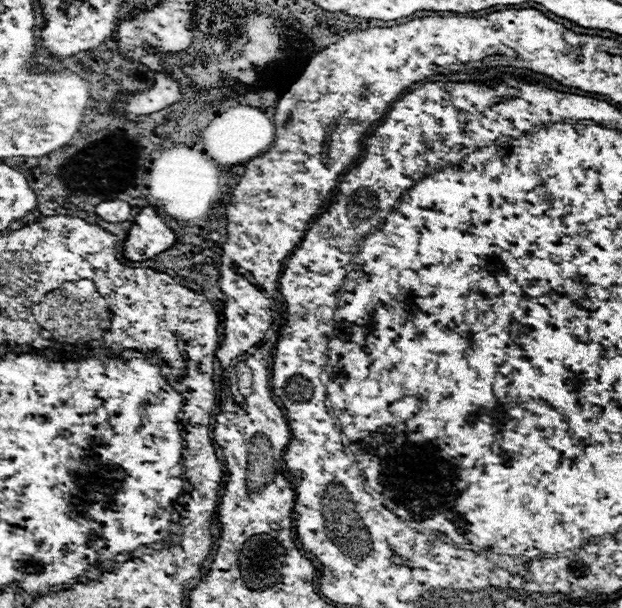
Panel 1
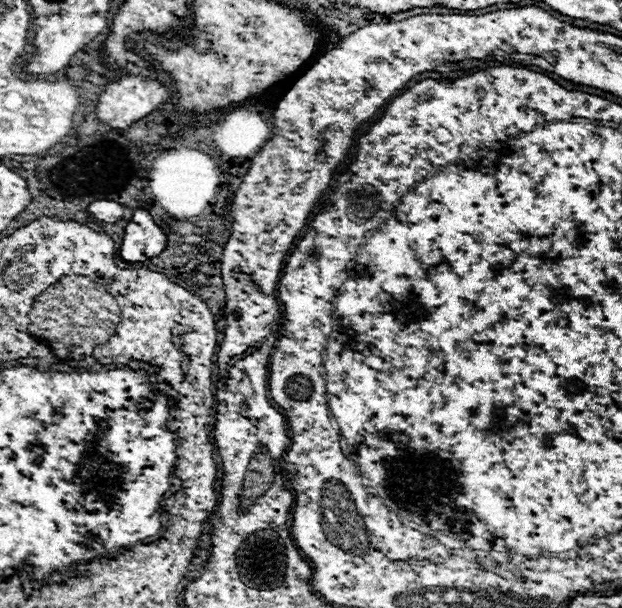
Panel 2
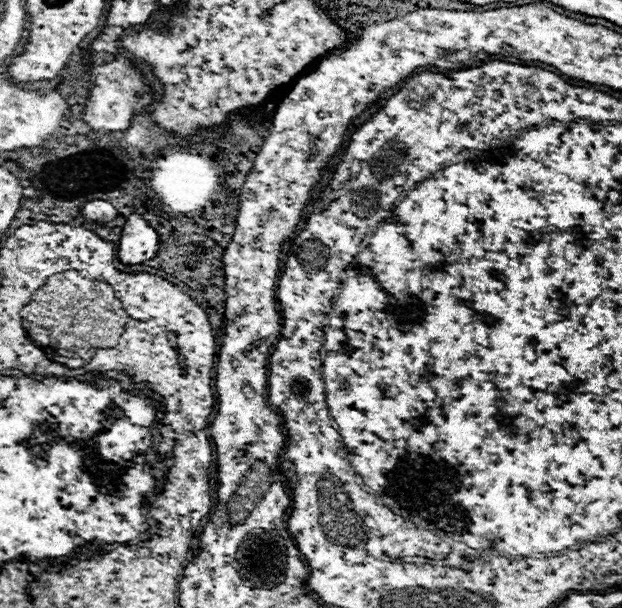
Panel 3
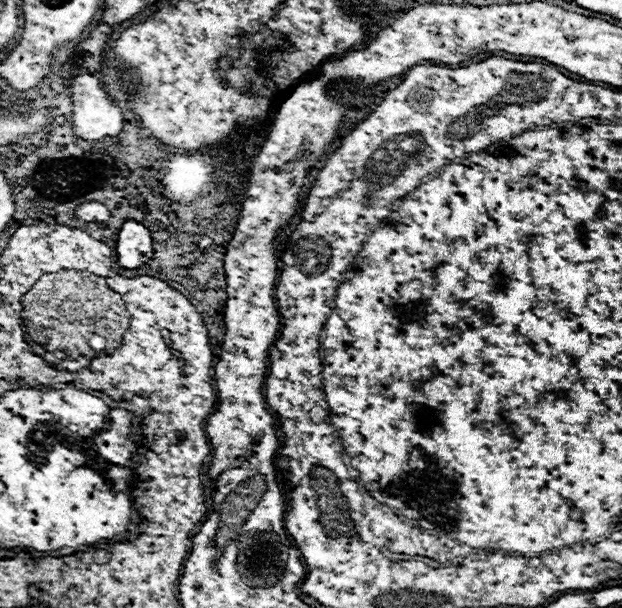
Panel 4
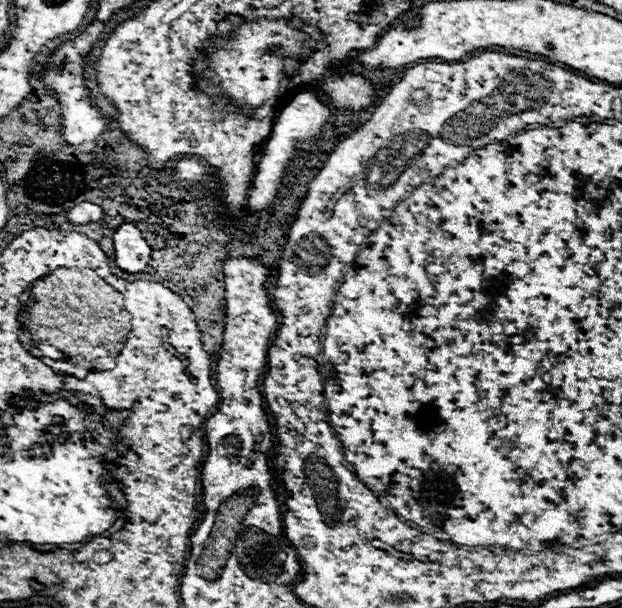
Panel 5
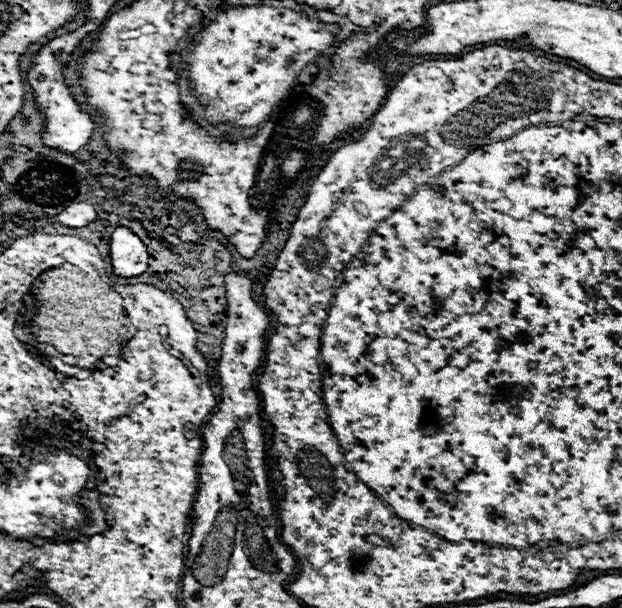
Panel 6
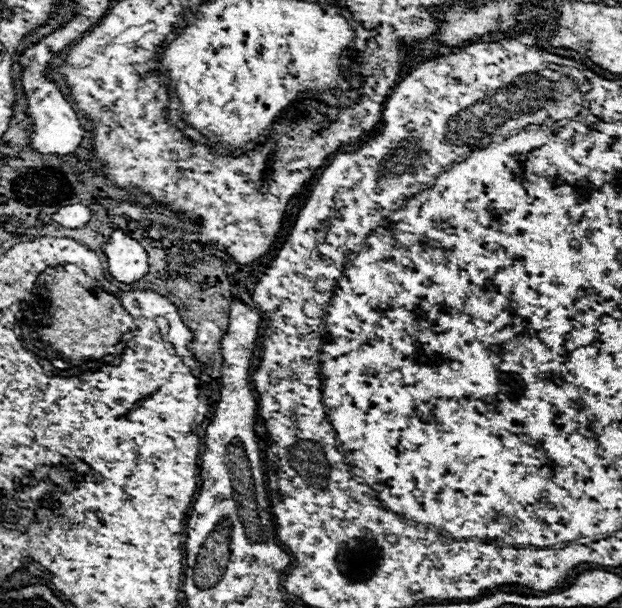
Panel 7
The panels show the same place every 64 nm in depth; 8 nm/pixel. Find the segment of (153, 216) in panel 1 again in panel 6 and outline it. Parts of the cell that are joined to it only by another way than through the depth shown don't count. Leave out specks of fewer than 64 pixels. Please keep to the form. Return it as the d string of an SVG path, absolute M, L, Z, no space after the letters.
M118 226L110 242L110 258L118 276L140 276L148 268L150 252L146 244L126 226Z

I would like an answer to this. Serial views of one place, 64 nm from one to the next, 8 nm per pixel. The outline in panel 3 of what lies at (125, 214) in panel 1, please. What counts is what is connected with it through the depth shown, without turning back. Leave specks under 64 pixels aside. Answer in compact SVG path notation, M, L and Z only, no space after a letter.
M92 200L92 202L86 202L84 208L82 208L82 214L88 218L88 220L94 220L94 222L112 222L118 218L118 212L116 208L106 202L106 200Z

